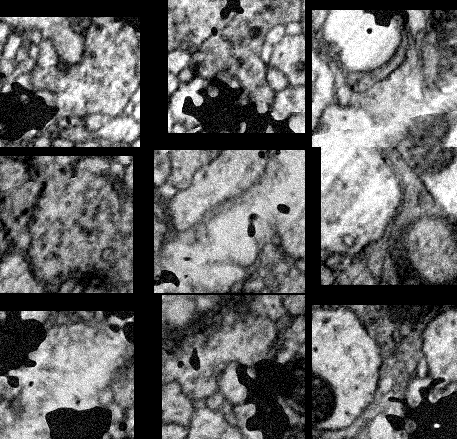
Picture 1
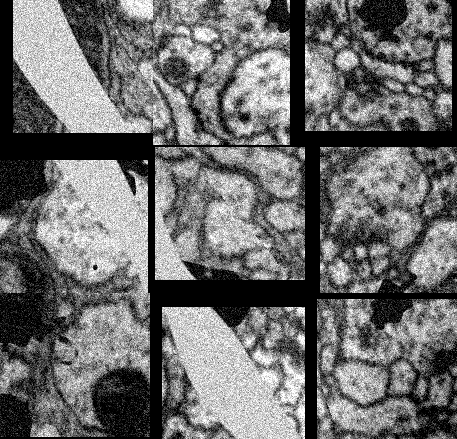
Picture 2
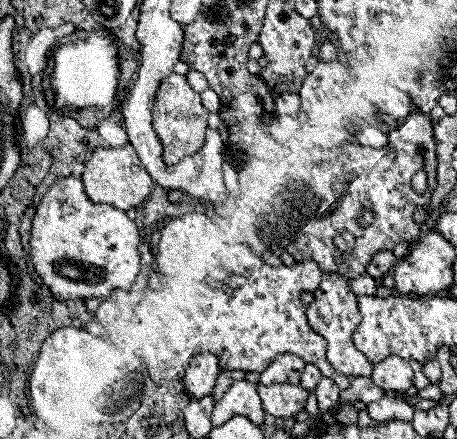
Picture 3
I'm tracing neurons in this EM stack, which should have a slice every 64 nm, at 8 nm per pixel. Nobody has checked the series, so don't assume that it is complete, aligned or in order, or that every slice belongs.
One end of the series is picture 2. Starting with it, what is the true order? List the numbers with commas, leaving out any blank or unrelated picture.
2, 1, 3

